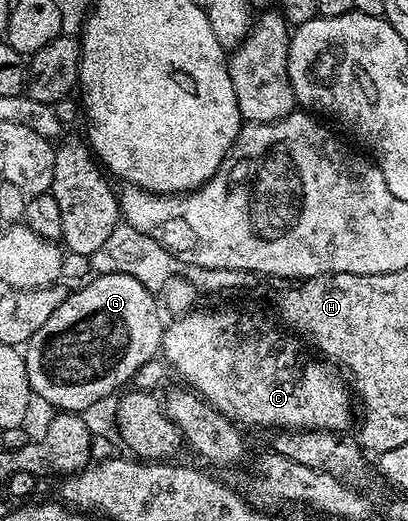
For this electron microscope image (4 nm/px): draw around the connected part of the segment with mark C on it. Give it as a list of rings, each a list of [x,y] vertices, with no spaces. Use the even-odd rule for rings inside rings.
[[[243,304],[240,308],[219,308],[216,312],[199,311],[192,310],[190,312],[184,312],[178,318],[172,319],[175,320],[172,324],[170,321],[164,327],[161,356],[173,369],[174,375],[176,372],[184,380],[182,383],[188,389],[194,390],[198,395],[202,396],[207,403],[214,406],[215,411],[225,414],[227,420],[233,421],[236,426],[242,426],[244,429],[271,428],[270,430],[306,430],[308,428],[323,428],[327,432],[337,433],[342,433],[346,429],[343,427],[351,420],[351,404],[353,408],[353,393],[348,381],[328,361],[322,358],[314,358],[315,360],[311,360],[312,353],[305,347],[304,341],[298,335],[288,331],[286,327],[281,326],[280,321],[272,313],[271,317],[265,309],[254,308],[251,304]]]

